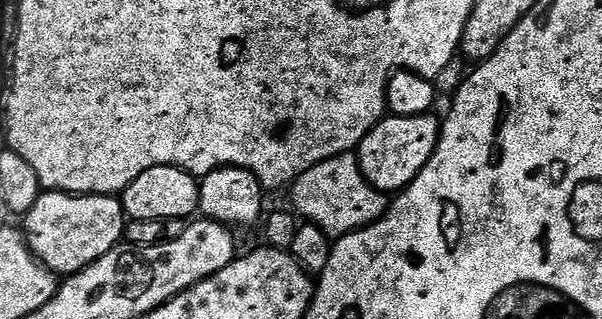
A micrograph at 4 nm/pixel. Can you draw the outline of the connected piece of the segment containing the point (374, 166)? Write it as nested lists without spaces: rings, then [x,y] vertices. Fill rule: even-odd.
[[[434,114],[416,118],[387,115],[367,134],[356,149],[358,164],[367,182],[383,194],[397,194],[424,170],[438,145],[439,117]]]

